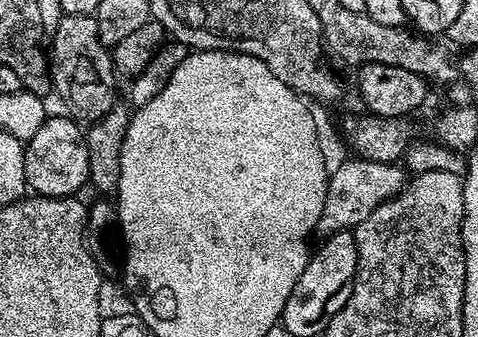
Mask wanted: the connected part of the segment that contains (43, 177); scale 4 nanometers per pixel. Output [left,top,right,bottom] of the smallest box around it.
[22,115,90,196]

